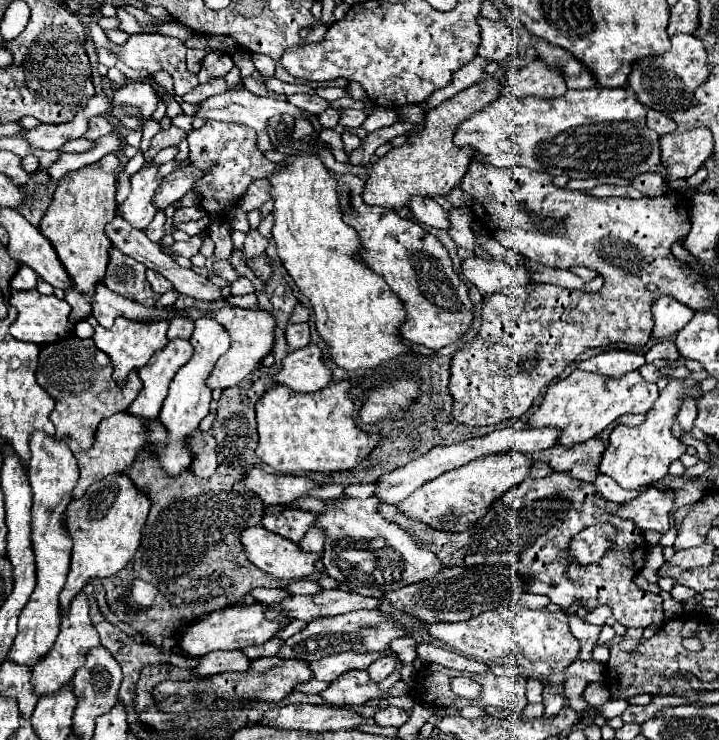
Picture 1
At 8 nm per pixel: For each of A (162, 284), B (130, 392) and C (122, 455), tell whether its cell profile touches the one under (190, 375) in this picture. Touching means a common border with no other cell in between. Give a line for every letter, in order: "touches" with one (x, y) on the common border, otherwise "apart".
A: apart
B: apart
C: touches (165, 432)

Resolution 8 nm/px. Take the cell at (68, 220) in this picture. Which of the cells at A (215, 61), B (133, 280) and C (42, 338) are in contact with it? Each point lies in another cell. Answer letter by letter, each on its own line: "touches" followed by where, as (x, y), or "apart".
A: apart
B: touches (108, 263)
C: touches (69, 314)

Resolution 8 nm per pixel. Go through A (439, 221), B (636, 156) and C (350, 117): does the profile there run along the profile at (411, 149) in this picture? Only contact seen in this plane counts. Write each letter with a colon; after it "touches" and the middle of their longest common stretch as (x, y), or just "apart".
A: touches (422, 197)
B: touches (463, 120)
C: apart

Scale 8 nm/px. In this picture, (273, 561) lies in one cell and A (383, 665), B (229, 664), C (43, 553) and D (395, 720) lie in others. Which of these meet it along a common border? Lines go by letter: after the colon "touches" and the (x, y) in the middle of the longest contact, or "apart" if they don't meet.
A: apart
B: apart
C: apart
D: apart

